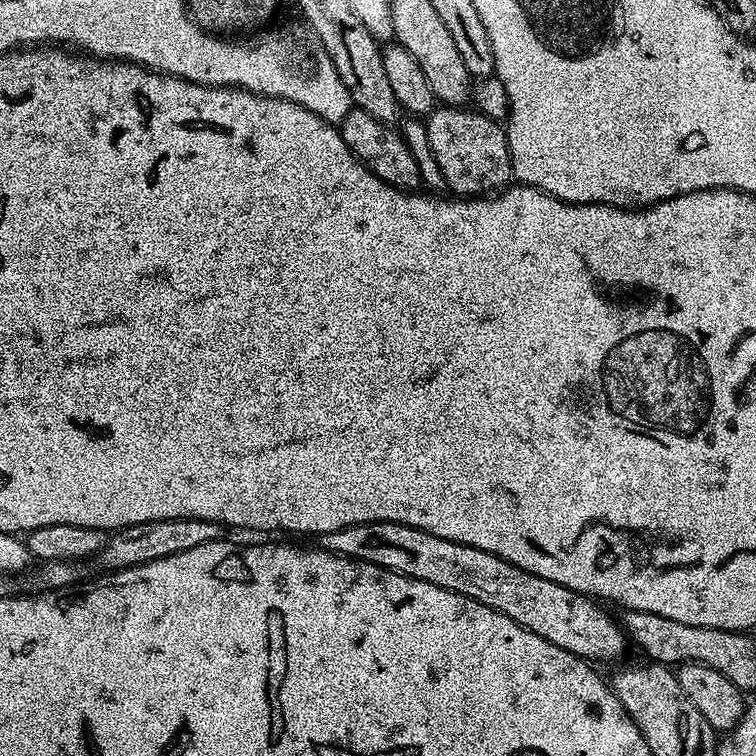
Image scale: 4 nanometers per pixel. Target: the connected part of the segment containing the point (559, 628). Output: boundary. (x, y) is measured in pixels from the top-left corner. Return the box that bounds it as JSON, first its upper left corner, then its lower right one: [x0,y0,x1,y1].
[319,522,626,660]

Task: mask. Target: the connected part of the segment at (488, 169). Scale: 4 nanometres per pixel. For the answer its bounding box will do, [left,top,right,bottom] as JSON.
[429,106,513,198]

